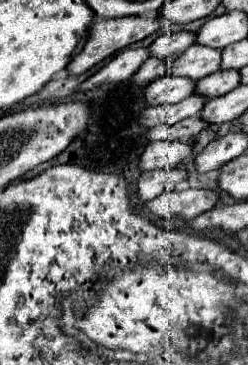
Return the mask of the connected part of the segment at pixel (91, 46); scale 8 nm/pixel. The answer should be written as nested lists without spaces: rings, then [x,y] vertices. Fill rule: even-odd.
[[[159,16],[139,18],[113,18],[113,20],[95,20],[87,32],[85,48],[69,62],[69,76],[79,76],[91,70],[95,64],[113,56],[115,52],[151,36],[161,26]]]

